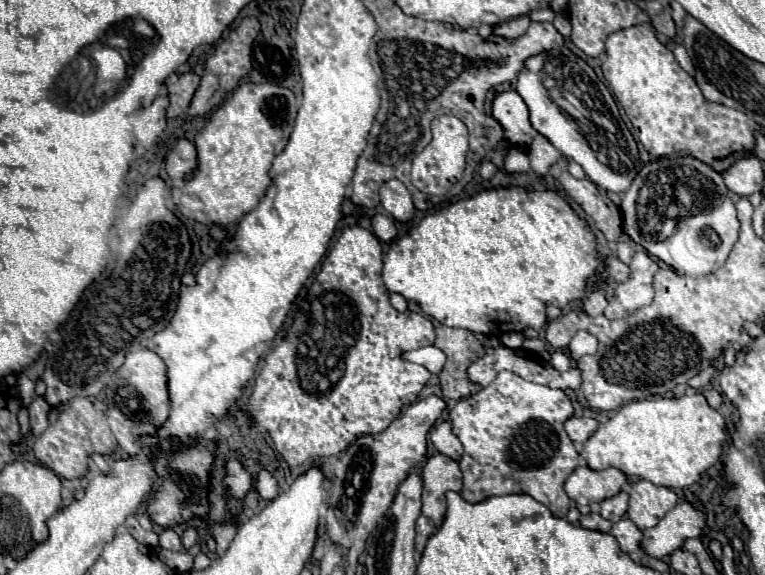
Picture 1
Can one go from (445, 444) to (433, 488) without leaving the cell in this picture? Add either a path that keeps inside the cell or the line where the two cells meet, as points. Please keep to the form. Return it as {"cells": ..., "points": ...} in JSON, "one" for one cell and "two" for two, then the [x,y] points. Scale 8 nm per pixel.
{"cells":"two","points":[[432,452],[443,454],[444,456],[447,456],[448,458],[451,458],[452,460],[459,462]]}

